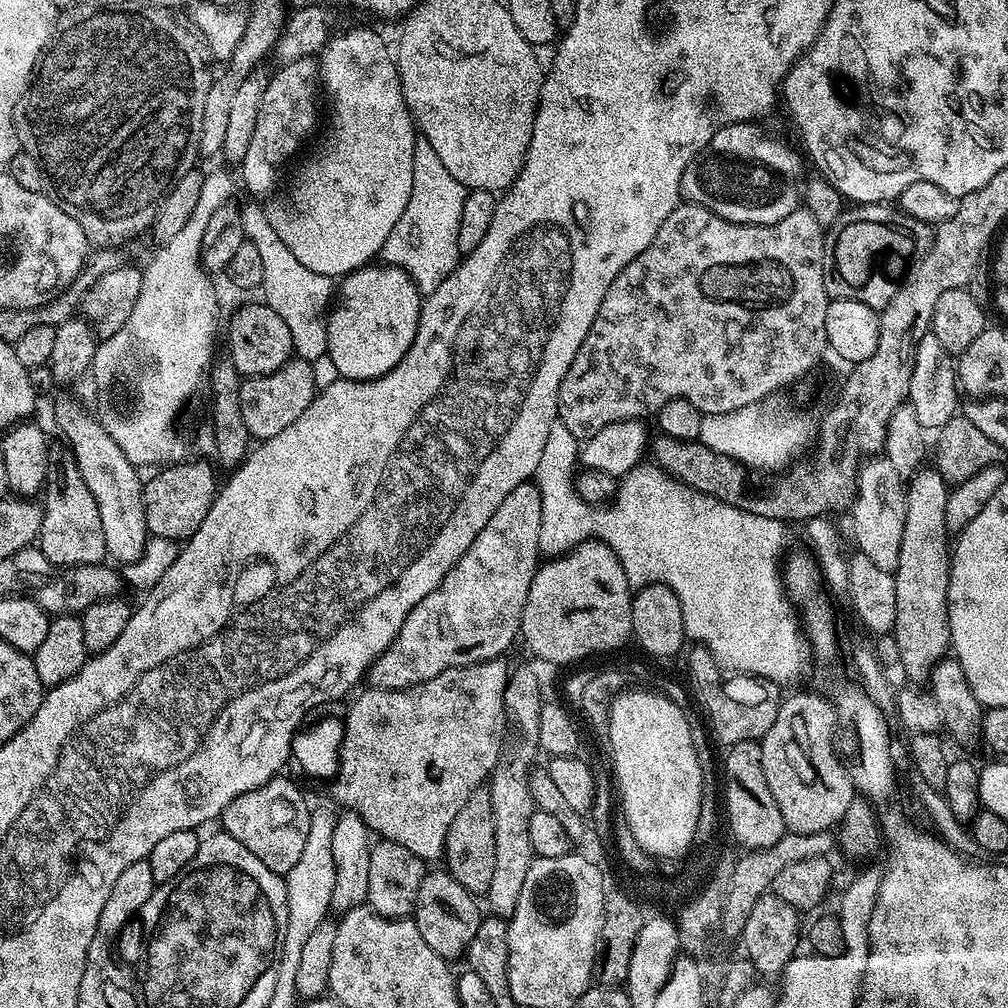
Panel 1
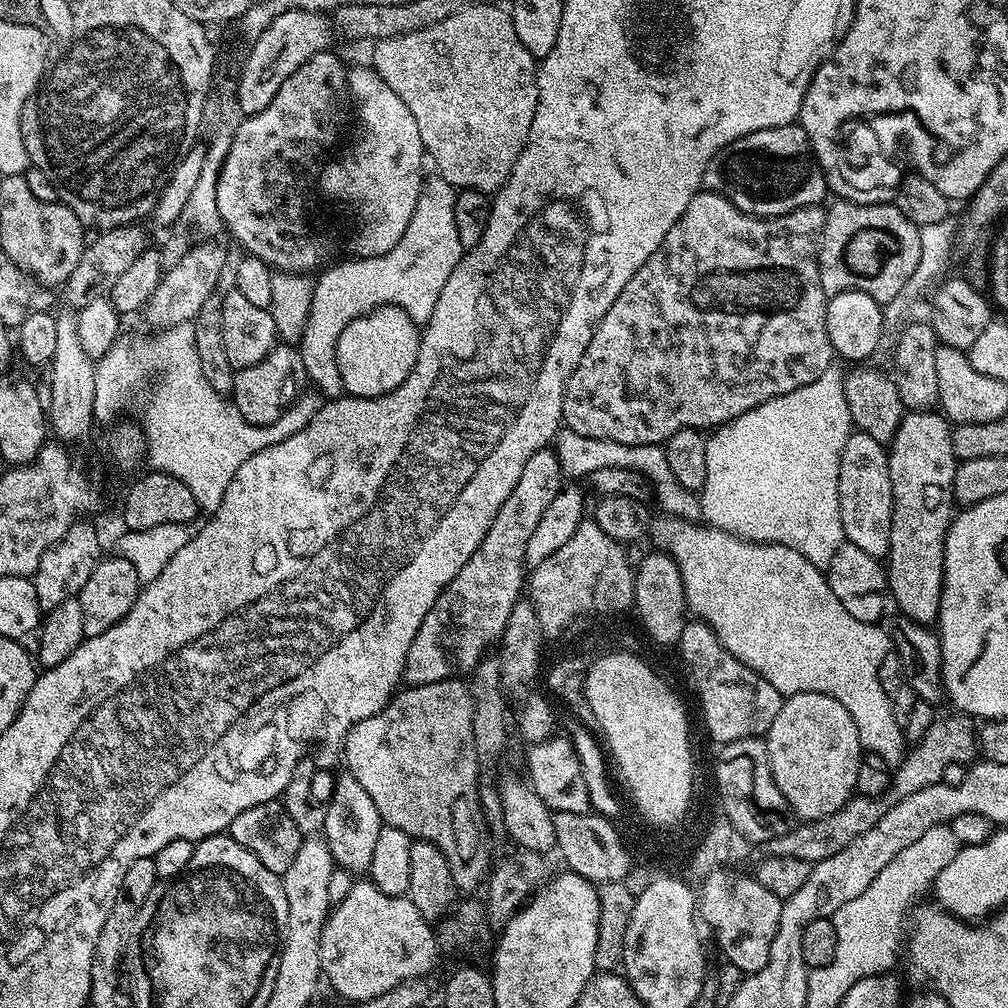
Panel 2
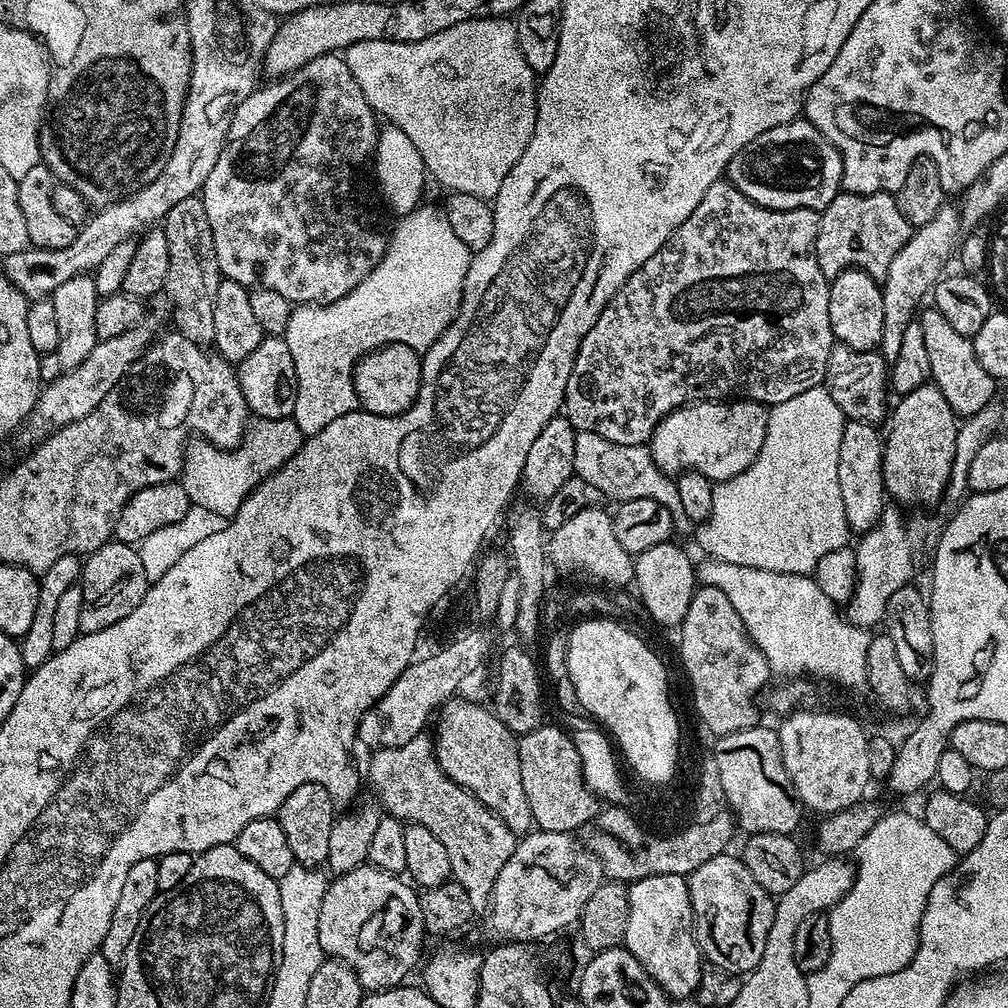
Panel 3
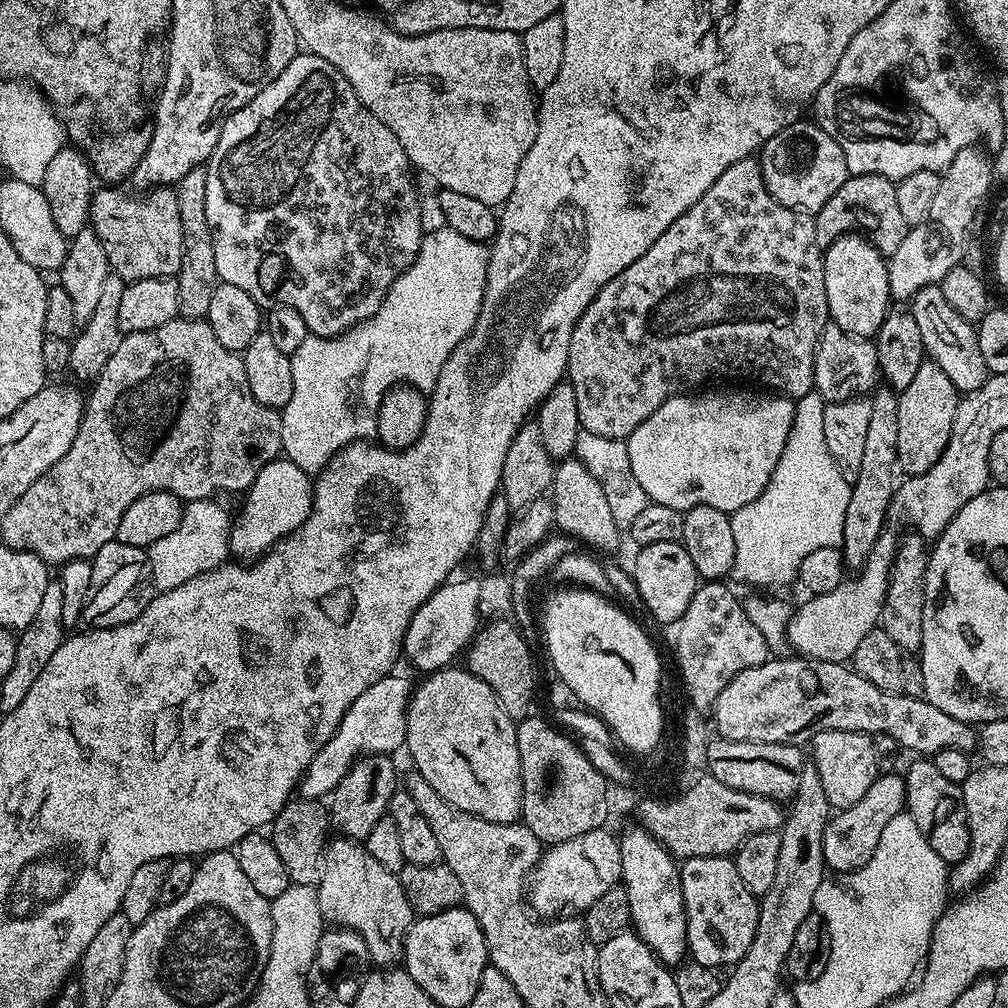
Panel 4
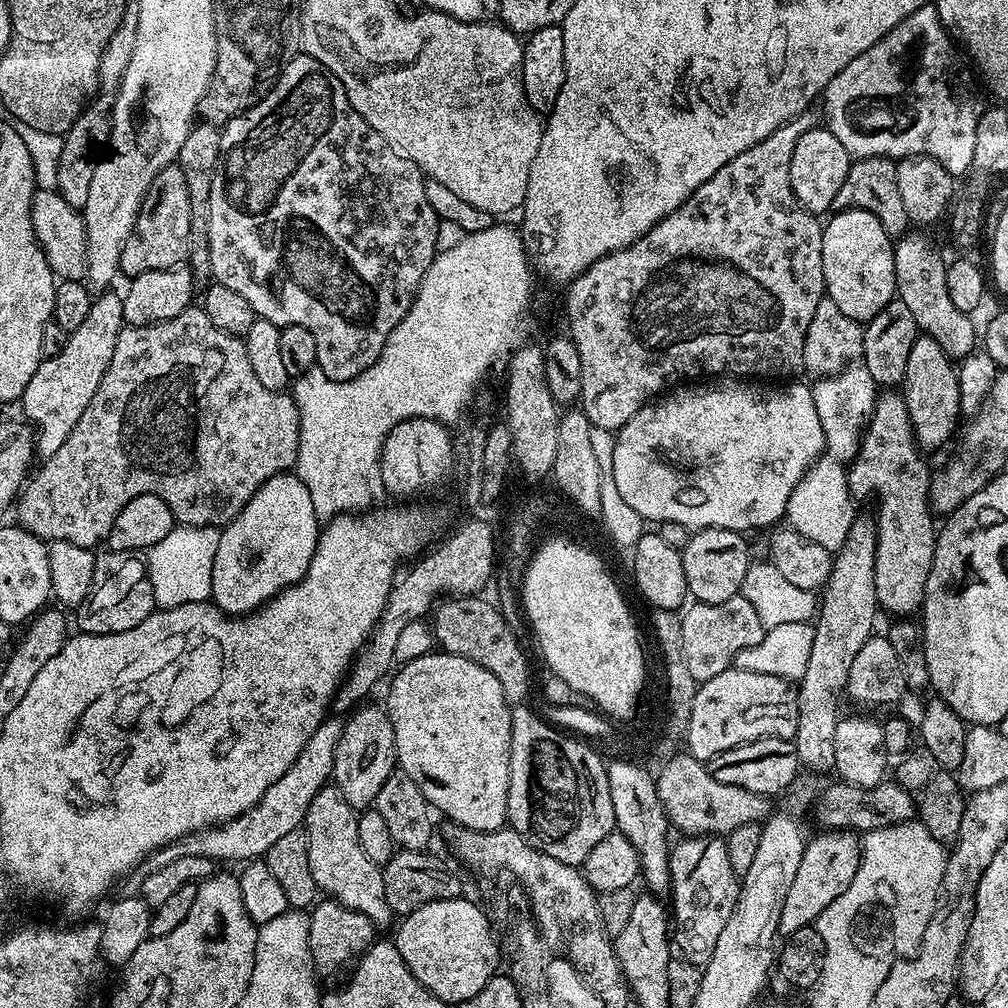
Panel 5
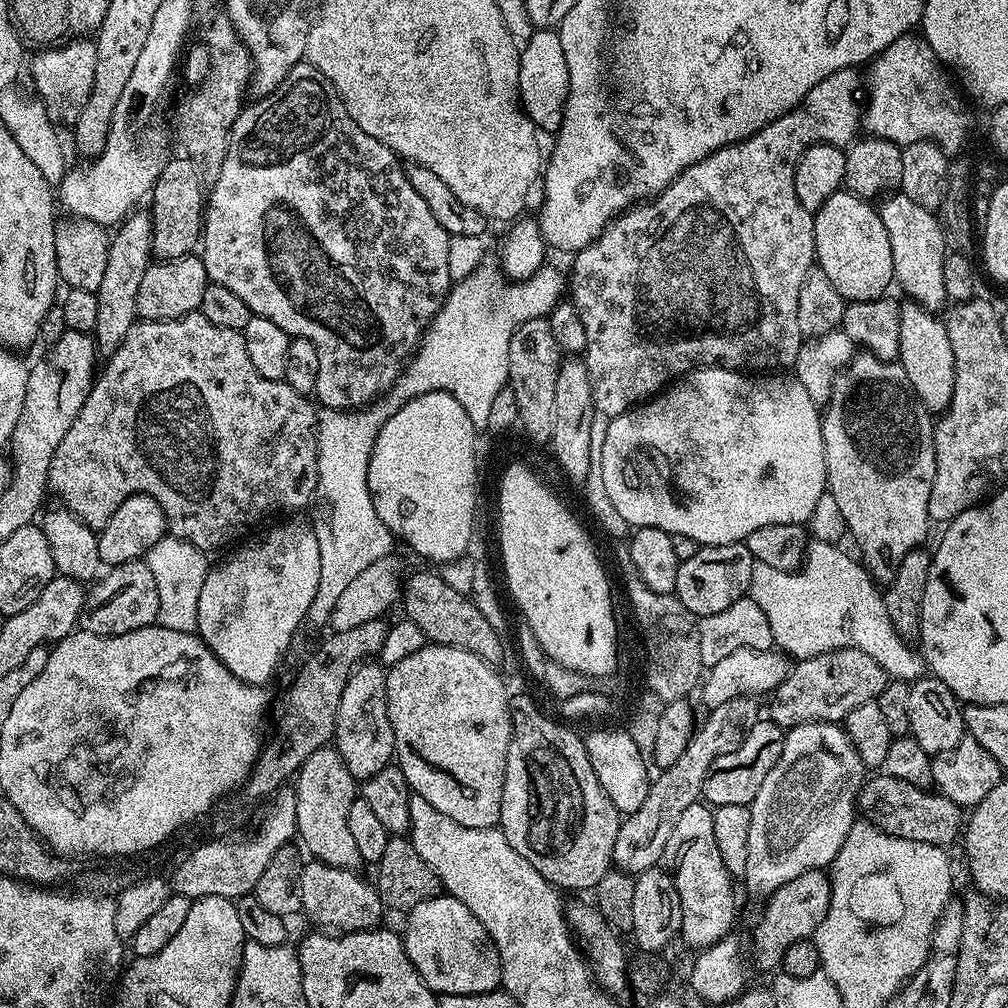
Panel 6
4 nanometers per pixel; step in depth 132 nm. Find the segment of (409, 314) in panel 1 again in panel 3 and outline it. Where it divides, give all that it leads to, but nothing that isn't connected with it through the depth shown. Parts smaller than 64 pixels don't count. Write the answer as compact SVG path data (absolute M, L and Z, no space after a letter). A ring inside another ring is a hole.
M390 344L366 353L356 361L352 372L359 407L379 416L397 416L405 412L418 398L421 359L421 353L405 344Z

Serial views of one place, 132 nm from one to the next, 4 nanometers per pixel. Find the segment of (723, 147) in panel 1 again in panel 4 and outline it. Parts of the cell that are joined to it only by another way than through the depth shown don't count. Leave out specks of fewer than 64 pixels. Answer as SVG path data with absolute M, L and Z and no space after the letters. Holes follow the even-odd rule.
M801 118L795 124L778 130L778 134L774 134L774 138L770 138L762 145L758 159L762 178L766 182L766 190L770 190L774 199L782 202L782 206L787 208L815 214L819 208L826 206L826 202L830 202L830 198L834 198L838 186L842 186L842 182L848 180L850 173L846 166L846 154L842 154L842 146L838 146L838 142L834 138L830 138L830 134L826 134L826 130L822 130L819 124L815 122L807 124L806 121L807 119Z

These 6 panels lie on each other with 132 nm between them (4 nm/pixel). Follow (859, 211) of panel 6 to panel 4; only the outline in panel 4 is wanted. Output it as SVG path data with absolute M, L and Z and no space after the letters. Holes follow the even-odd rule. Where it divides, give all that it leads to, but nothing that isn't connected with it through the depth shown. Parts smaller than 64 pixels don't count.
M860 234L837 236L822 252L831 323L855 336L875 337L890 311L888 265L872 241Z

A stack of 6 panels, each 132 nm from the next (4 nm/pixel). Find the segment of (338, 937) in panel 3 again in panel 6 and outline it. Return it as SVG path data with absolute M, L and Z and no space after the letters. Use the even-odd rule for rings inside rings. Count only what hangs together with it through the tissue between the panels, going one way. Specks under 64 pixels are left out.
M335 747L314 750L314 754L310 754L306 762L302 762L299 772L296 773L294 787L296 834L303 851L321 864L359 869L362 861L349 825L350 806L358 798L358 782L352 777L350 770L346 770L346 762L342 762Z

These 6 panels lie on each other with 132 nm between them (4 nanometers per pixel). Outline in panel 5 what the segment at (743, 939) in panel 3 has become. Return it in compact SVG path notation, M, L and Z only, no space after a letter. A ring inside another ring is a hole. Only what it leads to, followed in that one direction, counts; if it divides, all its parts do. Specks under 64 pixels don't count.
M684 836L671 845L668 869L672 879L670 912L674 917L675 943L676 940L680 943L683 959L703 966L718 942L718 934L722 934L730 919L740 889L730 866L728 845L719 836Z

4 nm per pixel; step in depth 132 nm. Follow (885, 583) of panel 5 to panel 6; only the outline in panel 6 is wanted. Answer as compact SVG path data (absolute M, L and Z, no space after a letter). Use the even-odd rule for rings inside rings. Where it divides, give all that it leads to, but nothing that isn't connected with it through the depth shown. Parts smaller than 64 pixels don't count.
M860 350L853 355L851 362L842 369L834 378L834 386L827 404L823 405L820 417L822 426L822 438L824 439L824 453L826 454L826 474L828 475L827 491L832 494L834 501L838 504L844 527L847 535L852 535L852 540L856 543L859 559L868 570L868 575L877 582L889 582L895 576L899 563L906 554L915 548L921 547L923 541L928 536L928 503L930 494L934 486L934 470L936 469L936 434L934 431L934 416L928 411L928 407L923 404L914 394L914 386L910 386L910 378L906 378L906 370L898 362L883 360L874 354Z

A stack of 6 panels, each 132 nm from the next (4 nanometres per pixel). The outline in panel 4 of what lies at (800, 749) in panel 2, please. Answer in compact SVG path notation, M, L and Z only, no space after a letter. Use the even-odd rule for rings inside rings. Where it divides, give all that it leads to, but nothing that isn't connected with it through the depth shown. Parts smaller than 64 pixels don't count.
M826 730L817 731L811 740L810 760L822 778L822 790L826 790L829 805L836 810L854 806L854 802L858 802L858 798L862 798L862 794L870 790L878 775L877 754L872 736L866 732Z

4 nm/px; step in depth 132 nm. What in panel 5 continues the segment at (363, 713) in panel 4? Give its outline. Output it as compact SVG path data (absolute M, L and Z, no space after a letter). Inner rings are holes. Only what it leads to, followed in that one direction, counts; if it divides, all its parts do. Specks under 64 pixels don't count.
M326 718L310 734L310 742L302 746L302 754L294 758L290 770L278 778L262 794L262 798L250 810L238 814L238 818L228 820L219 826L203 828L192 832L182 840L175 840L173 844L167 844L164 848L152 852L144 861L142 868L145 873L154 870L162 870L162 866L174 862L177 858L197 856L206 858L213 862L219 860L240 860L239 862L251 862L257 858L264 858L270 846L278 841L278 838L285 837L290 831L299 829L306 818L306 810L310 810L310 802L314 794L318 794L332 780L332 767L334 766L334 754L338 746L338 738L344 729L344 720L332 720Z

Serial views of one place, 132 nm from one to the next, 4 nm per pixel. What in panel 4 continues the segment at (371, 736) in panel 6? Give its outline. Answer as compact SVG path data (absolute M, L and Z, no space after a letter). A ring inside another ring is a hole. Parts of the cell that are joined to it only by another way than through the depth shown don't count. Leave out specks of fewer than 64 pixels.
M391 755L362 756L353 762L342 782L338 782L330 797L330 820L341 837L362 842L378 823L378 818L388 815L388 803L398 790L392 760Z

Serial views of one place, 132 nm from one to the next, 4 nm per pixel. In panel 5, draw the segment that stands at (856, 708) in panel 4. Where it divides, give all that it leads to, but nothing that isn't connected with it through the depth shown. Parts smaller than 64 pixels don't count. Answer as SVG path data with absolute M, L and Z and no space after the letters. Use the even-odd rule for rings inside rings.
M733 666L722 670L722 674L714 674L714 678L697 687L691 707L686 751L707 762L726 750L762 738L792 740L796 734L797 718L793 681Z

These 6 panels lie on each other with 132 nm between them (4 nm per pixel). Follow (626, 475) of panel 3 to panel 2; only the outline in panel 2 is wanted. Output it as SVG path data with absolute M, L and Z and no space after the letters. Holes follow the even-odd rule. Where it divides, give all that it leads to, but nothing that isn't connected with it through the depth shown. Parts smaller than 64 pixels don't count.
M561 427L554 441L554 451L558 458L560 475L564 478L576 478L572 476L584 476L590 478L594 470L603 470L606 466L616 466L626 470L642 472L650 481L654 500L660 503L660 512L678 516L681 520L693 522L701 519L700 497L697 493L678 486L678 478L670 471L666 462L666 454L659 444L643 444L642 446L626 446L622 442L610 442L606 438L586 438L582 434L574 434L574 430Z

